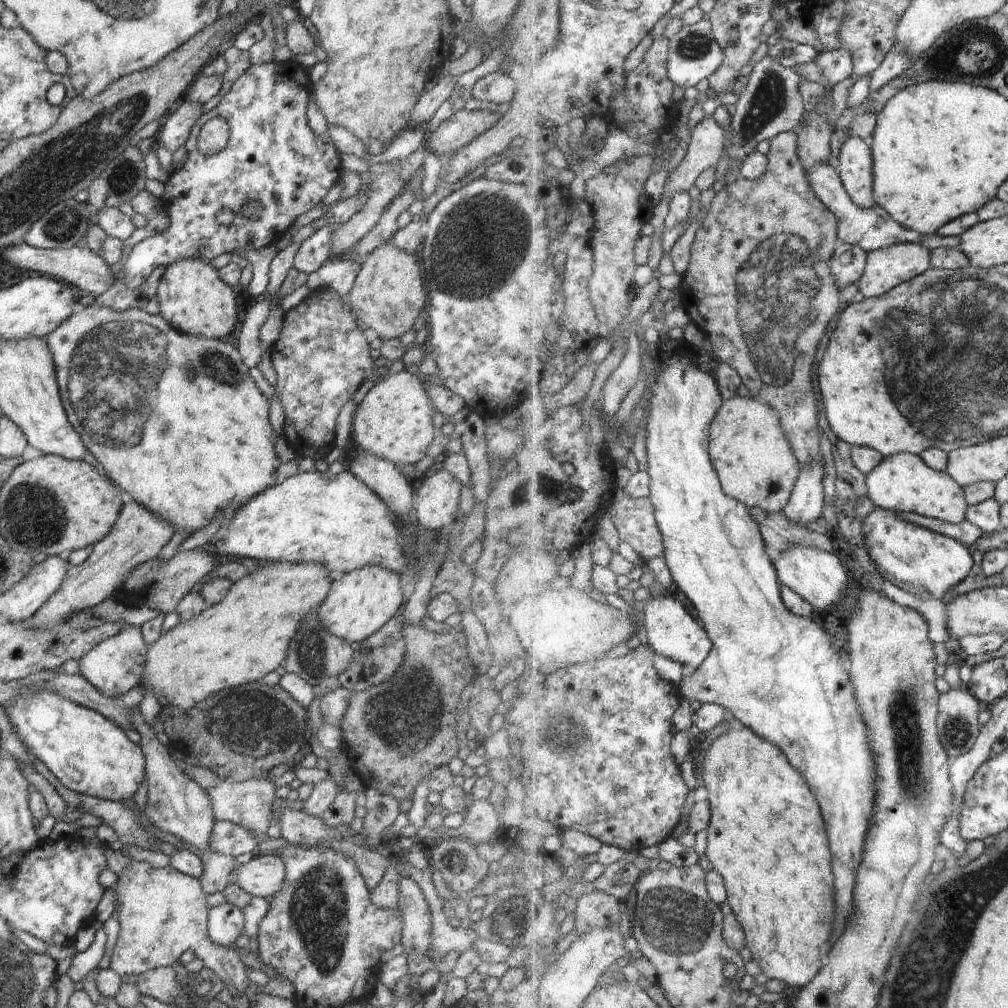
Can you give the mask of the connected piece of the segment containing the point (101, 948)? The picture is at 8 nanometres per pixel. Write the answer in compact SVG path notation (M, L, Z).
M101 928L95 932L92 946L75 955L67 971L68 976L70 976L74 983L82 981L83 977L86 977L88 973L97 969L98 962L102 960L102 956L105 954L106 943L106 931Z

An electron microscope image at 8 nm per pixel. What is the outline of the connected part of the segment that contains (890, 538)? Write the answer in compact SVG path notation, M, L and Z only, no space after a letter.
M876 509L864 520L863 530L866 548L883 578L922 600L944 600L950 589L962 584L976 571L975 556L970 546L954 537L913 523L910 519L899 517L897 511Z

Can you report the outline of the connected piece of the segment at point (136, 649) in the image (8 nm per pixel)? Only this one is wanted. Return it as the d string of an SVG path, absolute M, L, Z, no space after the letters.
M134 625L120 630L117 635L103 640L78 661L79 674L107 697L125 695L142 680L144 668L140 665L144 662L147 644L142 639L140 628L141 626Z

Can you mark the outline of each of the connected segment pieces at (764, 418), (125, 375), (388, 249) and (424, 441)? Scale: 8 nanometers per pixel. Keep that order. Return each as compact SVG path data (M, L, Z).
M753 395L750 400L736 397L725 401L711 428L709 451L725 491L750 509L761 507L769 513L784 512L789 506L802 469L793 444L782 428L780 413Z
M96 303L84 307L82 312L72 313L70 318L54 332L41 339L48 345L52 353L63 409L68 414L67 419L80 435L84 446L89 450L91 456L102 464L107 476L114 483L124 488L138 504L170 523L173 526L174 534L176 532L194 533L209 524L220 510L232 508L236 503L242 506L253 496L280 483L281 477L277 479L276 469L282 461L276 456L274 450L278 437L286 438L286 436L284 432L280 435L274 433L270 419L268 419L270 402L248 374L249 366L242 360L240 351L232 344L222 339L205 339L184 334L171 327L159 314L149 315L142 309L111 311Z
M390 243L375 248L366 256L346 300L363 328L383 340L398 339L408 332L428 303L420 266L414 256Z
M405 369L375 382L353 415L350 445L374 453L399 467L420 462L437 434L432 423L436 411L424 382L414 369Z

